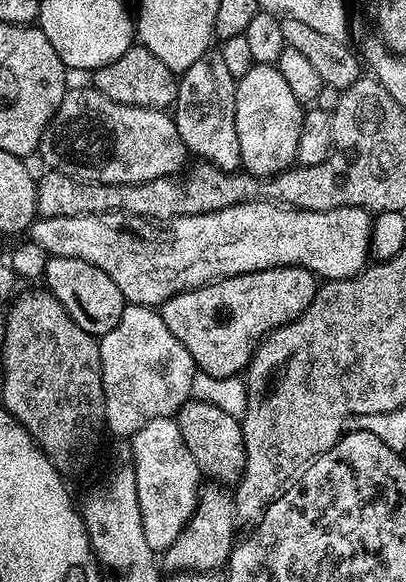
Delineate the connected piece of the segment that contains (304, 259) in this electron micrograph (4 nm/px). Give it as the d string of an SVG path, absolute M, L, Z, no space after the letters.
M272 199L244 201L219 211L174 217L168 222L165 237L140 237L129 229L112 225L108 216L100 213L87 215L63 215L62 217L38 216L27 230L28 240L34 241L49 257L83 259L99 271L111 275L115 287L123 291L126 302L131 305L160 307L175 295L198 289L211 281L223 277L234 277L240 273L254 273L280 265L298 265L309 269L318 278L338 281L353 277L366 268L370 260L369 235L371 213L368 209L339 207L331 211L307 211L282 205Z

